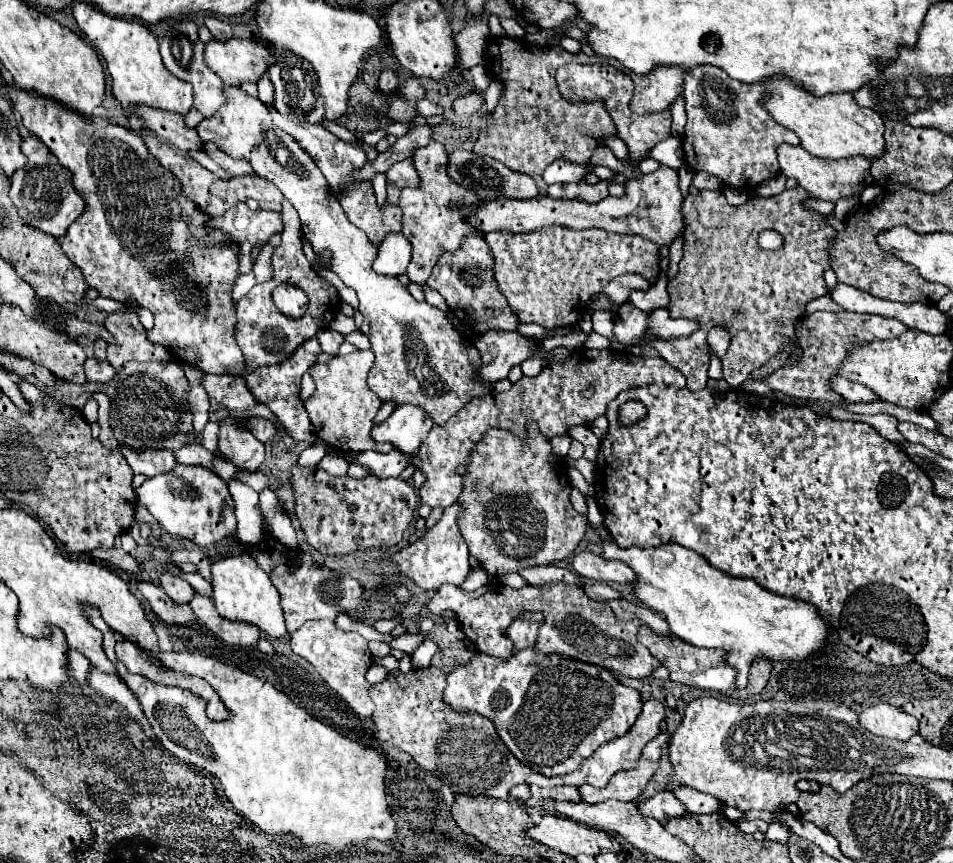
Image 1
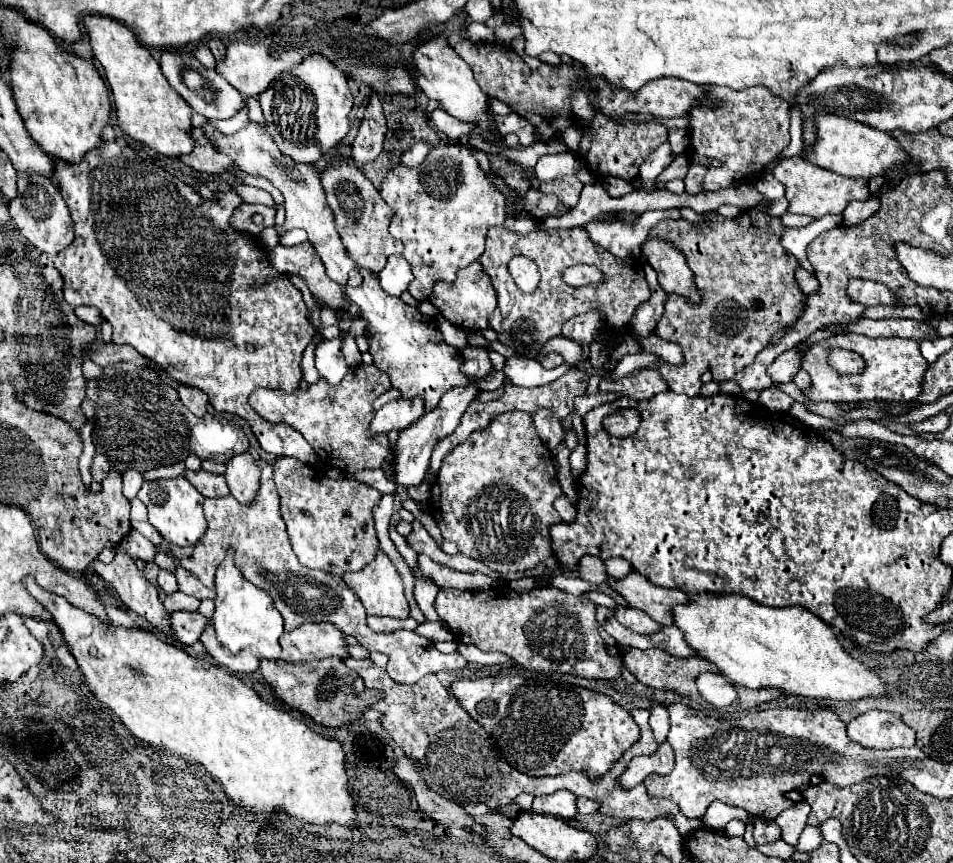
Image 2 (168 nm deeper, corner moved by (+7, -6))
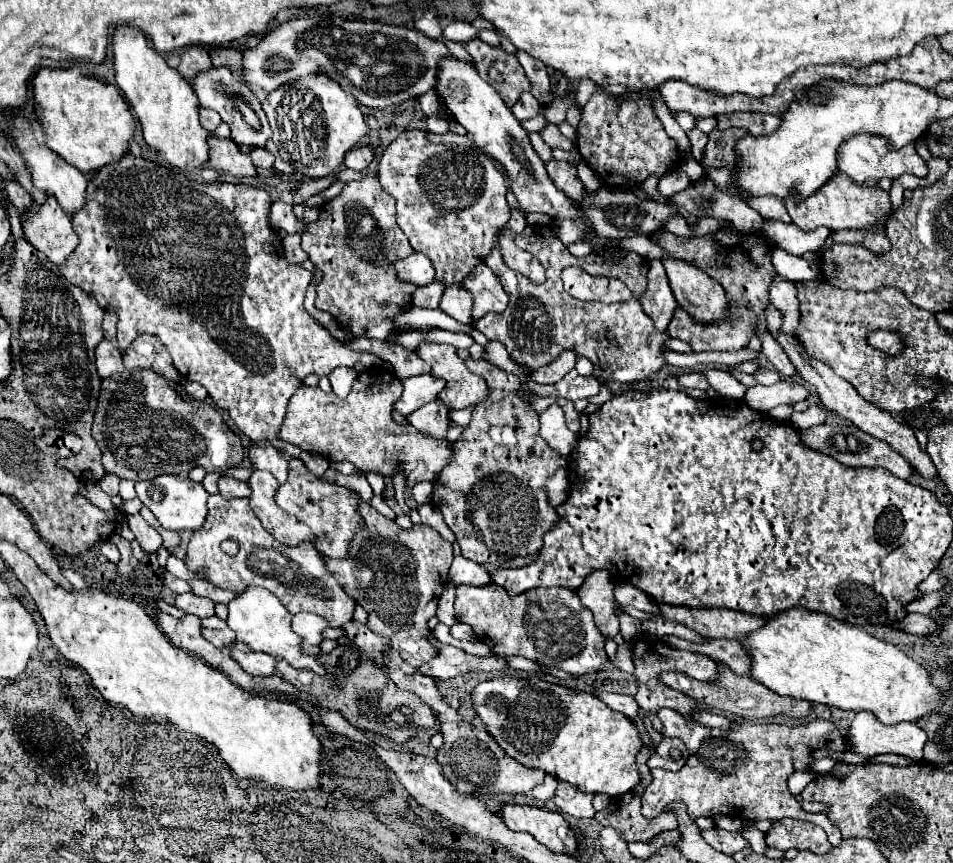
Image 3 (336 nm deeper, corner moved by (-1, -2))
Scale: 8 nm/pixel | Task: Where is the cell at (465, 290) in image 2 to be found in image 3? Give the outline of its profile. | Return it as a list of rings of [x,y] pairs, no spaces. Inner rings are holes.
[[[479,263],[463,279],[463,287],[475,299],[475,303],[473,303],[473,319],[475,321],[479,317],[483,317],[485,313],[489,313],[489,311],[495,311],[495,313],[503,313],[505,311],[509,297],[503,291],[501,281],[493,275],[493,271],[485,263]]]

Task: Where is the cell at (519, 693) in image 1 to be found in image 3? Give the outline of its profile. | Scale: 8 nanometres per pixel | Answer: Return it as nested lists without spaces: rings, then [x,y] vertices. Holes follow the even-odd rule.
[[[493,677],[479,683],[473,693],[475,713],[487,725],[497,745],[525,767],[543,769],[583,793],[619,797],[639,785],[635,763],[641,737],[625,715],[609,709],[591,693],[561,687],[539,677]]]

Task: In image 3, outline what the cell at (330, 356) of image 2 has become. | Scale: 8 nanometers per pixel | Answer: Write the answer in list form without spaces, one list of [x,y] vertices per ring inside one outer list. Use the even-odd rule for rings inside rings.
[[[337,367],[337,369],[329,375],[333,393],[335,393],[339,399],[345,399],[345,397],[349,395],[355,379],[357,379],[357,371],[355,371],[355,369],[349,369],[349,367]]]

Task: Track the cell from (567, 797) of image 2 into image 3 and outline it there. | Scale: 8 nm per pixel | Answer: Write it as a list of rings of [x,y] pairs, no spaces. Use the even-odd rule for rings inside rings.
[[[559,781],[557,789],[555,789],[553,797],[551,797],[553,805],[557,807],[557,811],[567,813],[567,815],[577,817],[577,819],[595,815],[591,799],[593,799],[593,795],[577,791],[571,783],[565,783],[565,781]]]

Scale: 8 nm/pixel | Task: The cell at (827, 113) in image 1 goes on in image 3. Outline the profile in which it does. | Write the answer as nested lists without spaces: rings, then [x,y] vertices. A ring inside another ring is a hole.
[[[855,135],[853,139],[849,139],[847,143],[841,145],[841,149],[839,149],[839,169],[841,169],[841,173],[849,175],[849,179],[853,179],[859,185],[863,185],[869,179],[883,179],[883,177],[895,179],[895,177],[901,177],[903,173],[911,173],[915,177],[925,177],[927,175],[927,165],[917,155],[913,143],[907,145],[907,147],[901,147],[897,151],[891,151],[891,149],[887,149],[885,139],[871,137],[871,135]]]

